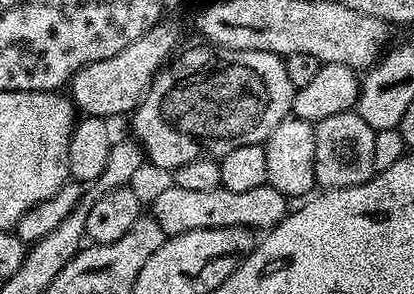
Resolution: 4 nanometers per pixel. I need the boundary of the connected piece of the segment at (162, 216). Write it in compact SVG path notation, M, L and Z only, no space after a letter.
M270 184L257 186L257 190L245 190L241 194L233 194L233 190L225 190L221 186L213 190L181 190L174 186L166 186L149 204L150 215L163 228L167 236L185 234L189 230L205 230L206 228L232 228L241 226L252 230L270 230L287 217L289 211L288 197L282 196Z

